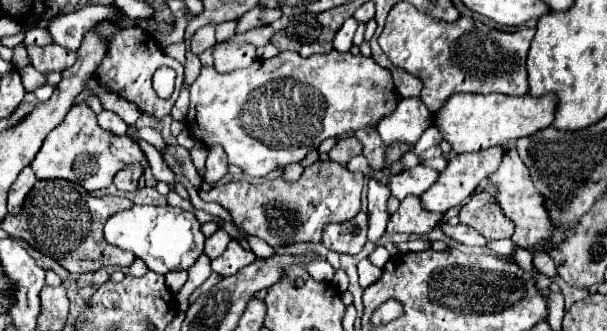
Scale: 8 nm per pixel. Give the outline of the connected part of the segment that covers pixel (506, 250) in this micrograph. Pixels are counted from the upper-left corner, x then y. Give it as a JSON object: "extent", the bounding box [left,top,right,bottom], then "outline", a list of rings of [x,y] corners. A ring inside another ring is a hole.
{"extent":[488,240,516,256],"outline":[[[494,240],[494,242],[488,242],[488,248],[490,248],[494,254],[510,256],[510,250],[514,250],[516,244],[510,242],[510,240]]]}

